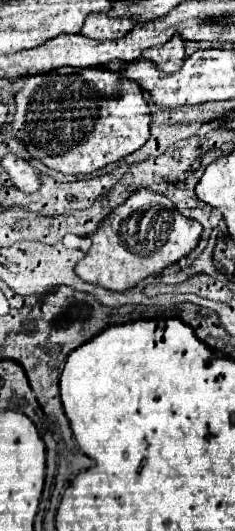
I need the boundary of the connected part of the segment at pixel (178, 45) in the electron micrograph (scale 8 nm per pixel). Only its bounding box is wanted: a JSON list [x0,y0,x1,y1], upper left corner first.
[143,34,185,72]

